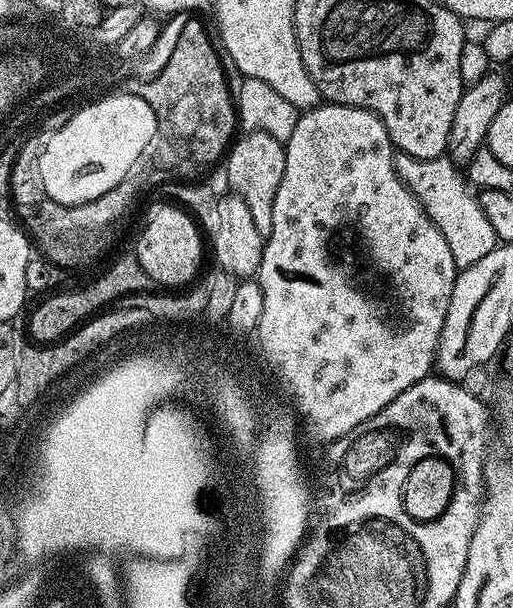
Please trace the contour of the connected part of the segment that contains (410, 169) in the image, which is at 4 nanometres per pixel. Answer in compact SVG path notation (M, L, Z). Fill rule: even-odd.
M396 152L395 170L407 190L419 201L419 208L427 214L437 231L445 235L445 243L449 243L456 270L477 263L477 259L482 259L495 249L497 238L480 198L469 188L460 166L454 165L450 157L444 155L433 159L417 159L408 153Z

